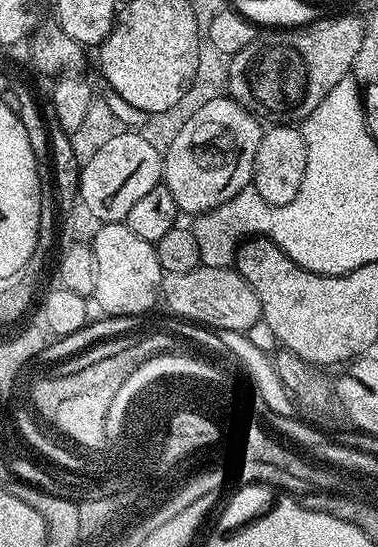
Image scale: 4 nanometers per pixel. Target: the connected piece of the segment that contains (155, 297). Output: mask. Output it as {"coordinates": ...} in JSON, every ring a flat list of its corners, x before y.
{"coordinates":[[111,221,98,224,97,230,91,238,93,254,95,255,95,301,105,308,106,314,115,317,136,318,136,313,145,313,153,304,158,303,161,292,163,272,156,258,154,242,147,239,139,239,131,230,120,221]]}

